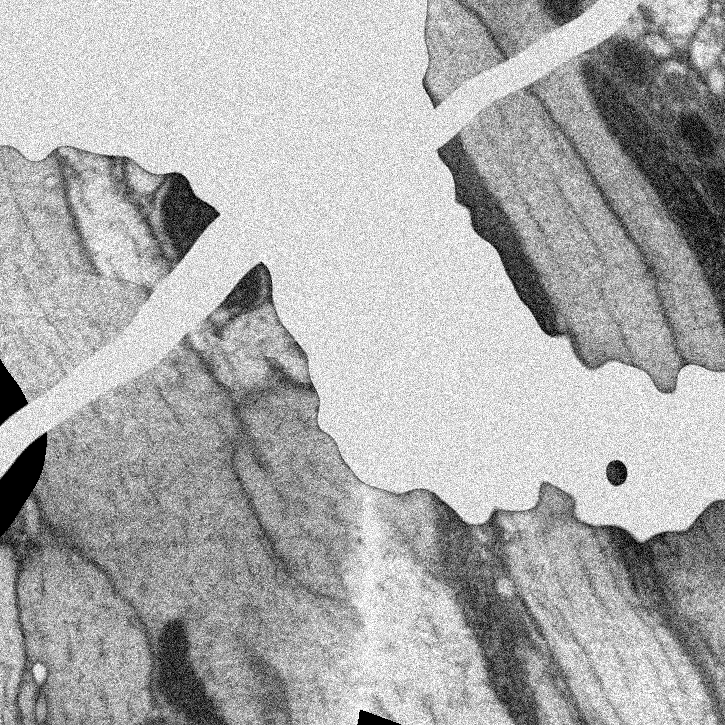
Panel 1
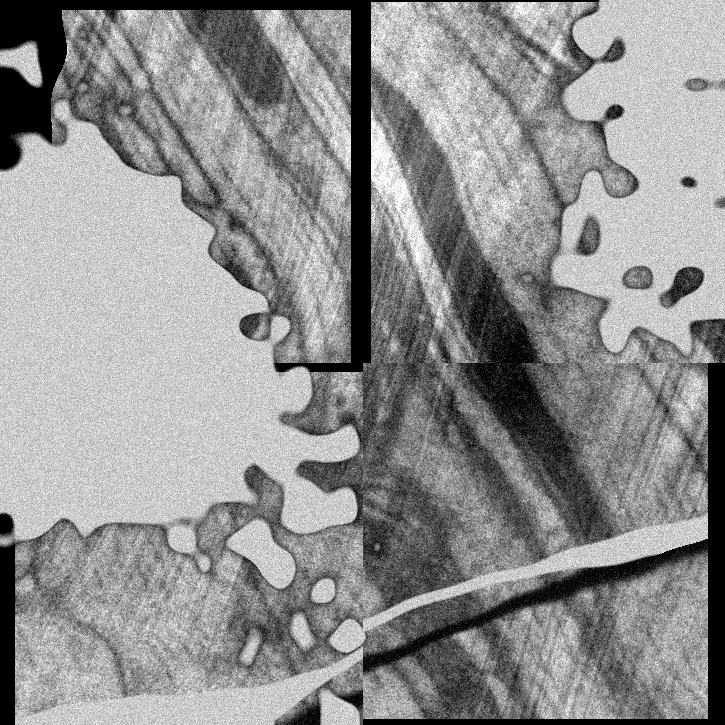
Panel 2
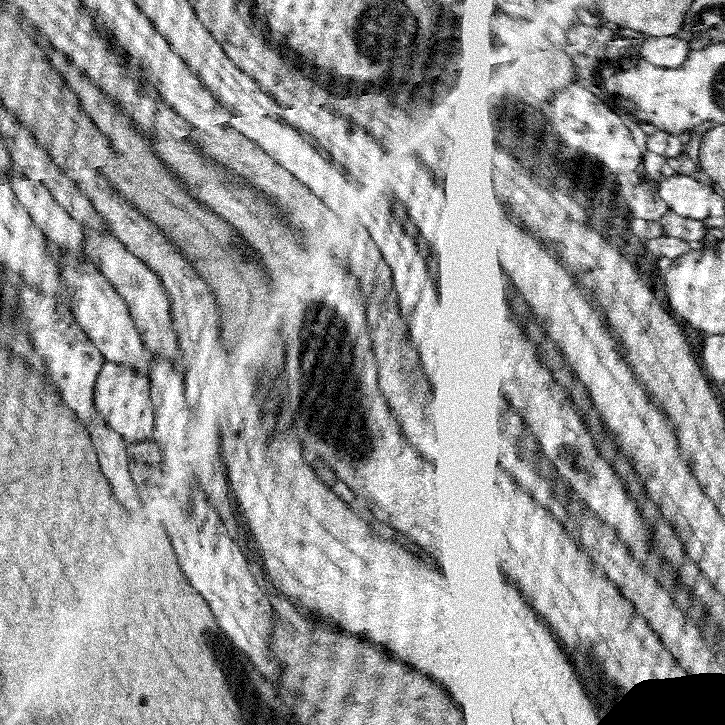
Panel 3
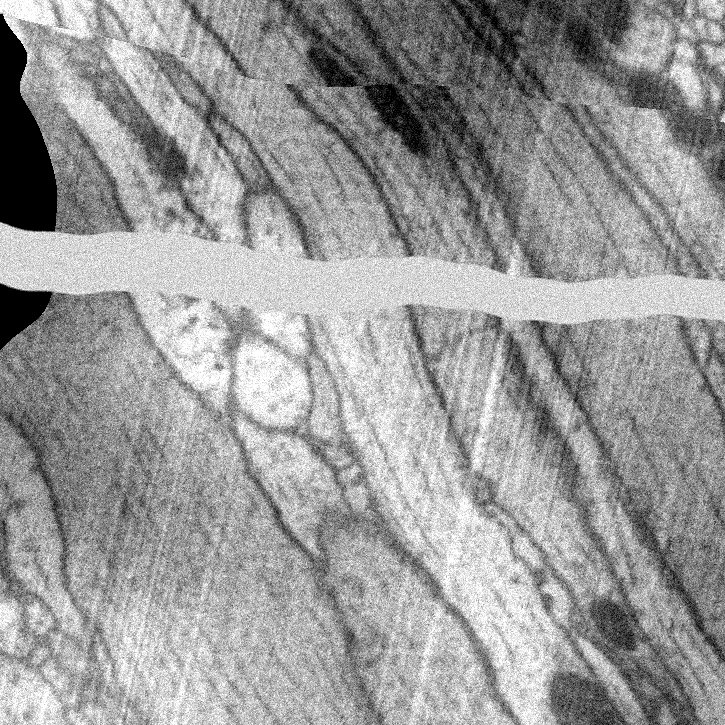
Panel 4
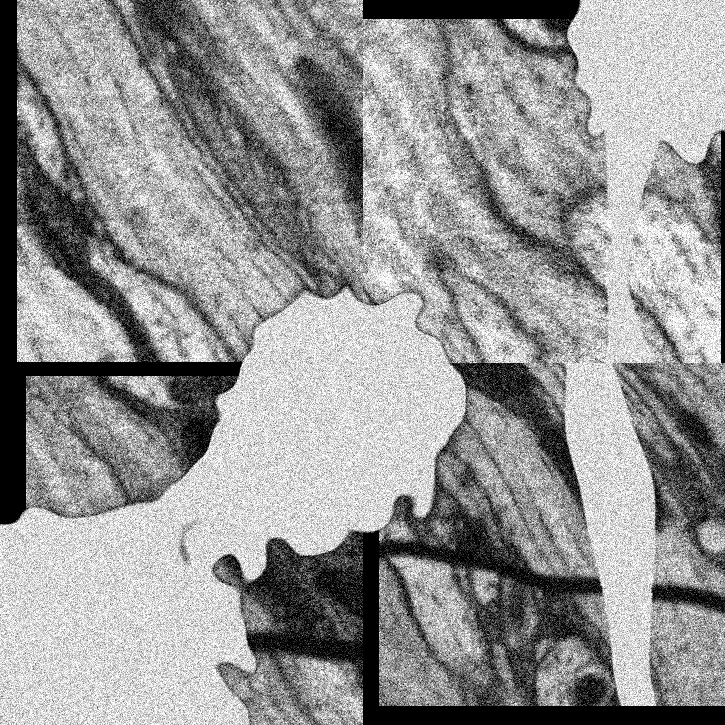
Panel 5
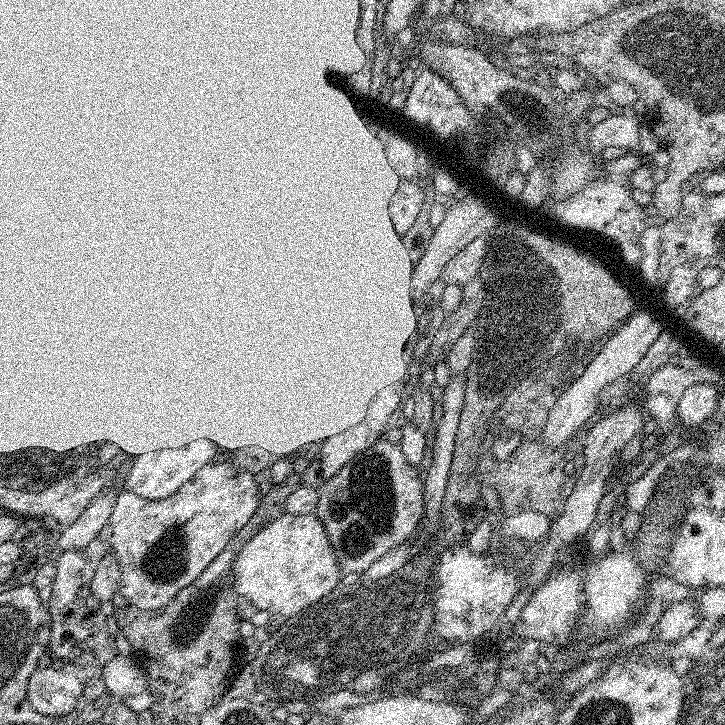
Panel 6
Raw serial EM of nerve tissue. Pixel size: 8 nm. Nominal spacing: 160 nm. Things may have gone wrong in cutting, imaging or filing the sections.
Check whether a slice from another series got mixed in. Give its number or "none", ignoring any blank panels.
6

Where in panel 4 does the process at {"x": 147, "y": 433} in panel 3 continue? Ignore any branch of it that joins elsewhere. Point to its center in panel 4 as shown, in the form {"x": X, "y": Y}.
{"x": 275, "y": 389}

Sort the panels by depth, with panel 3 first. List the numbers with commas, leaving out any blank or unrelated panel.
3, 4, 2, 1, 5

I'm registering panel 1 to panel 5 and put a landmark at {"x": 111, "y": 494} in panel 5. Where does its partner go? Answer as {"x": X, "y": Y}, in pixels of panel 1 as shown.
{"x": 484, "y": 40}

